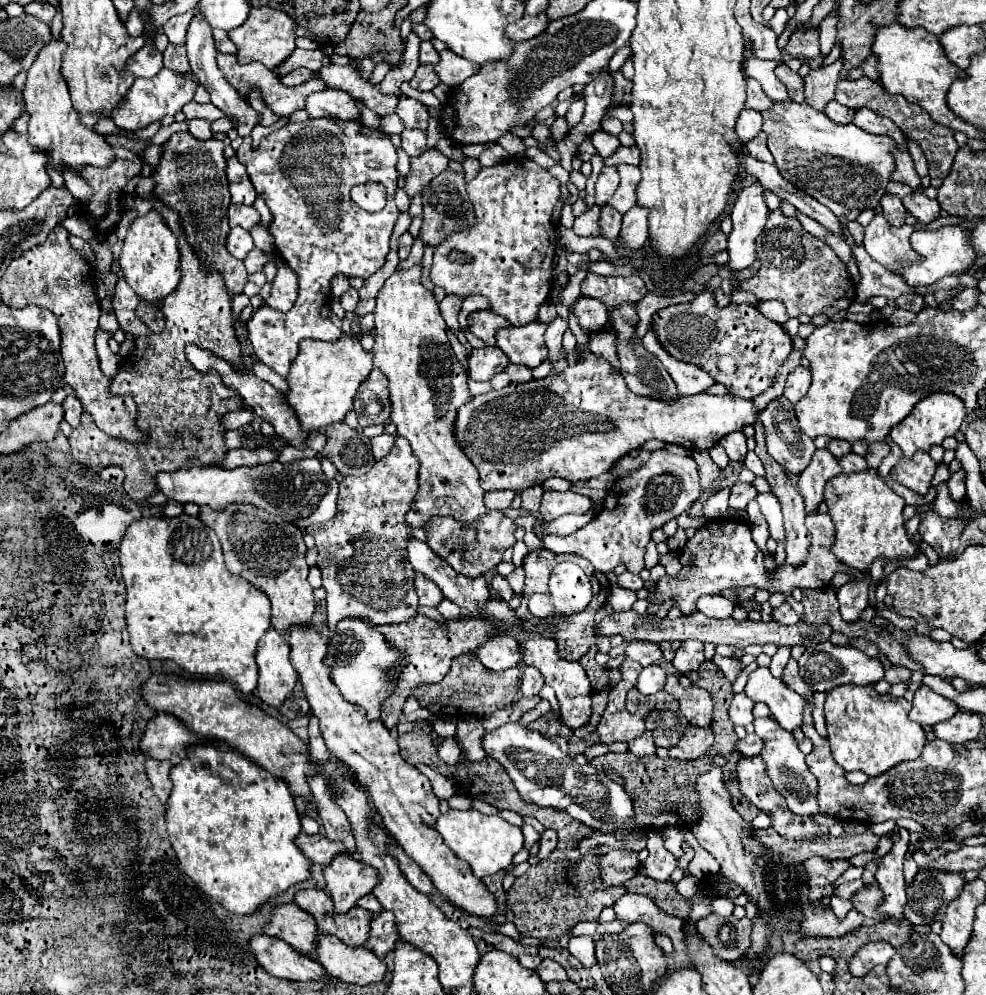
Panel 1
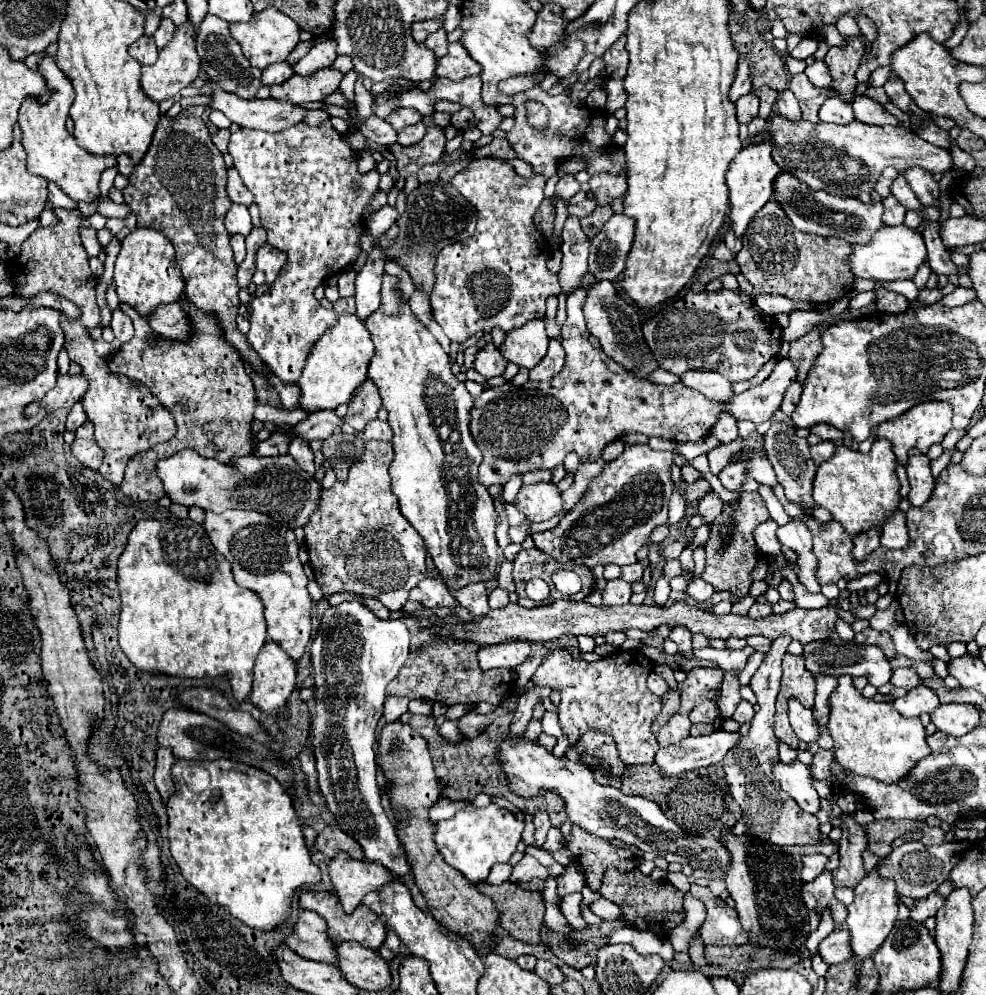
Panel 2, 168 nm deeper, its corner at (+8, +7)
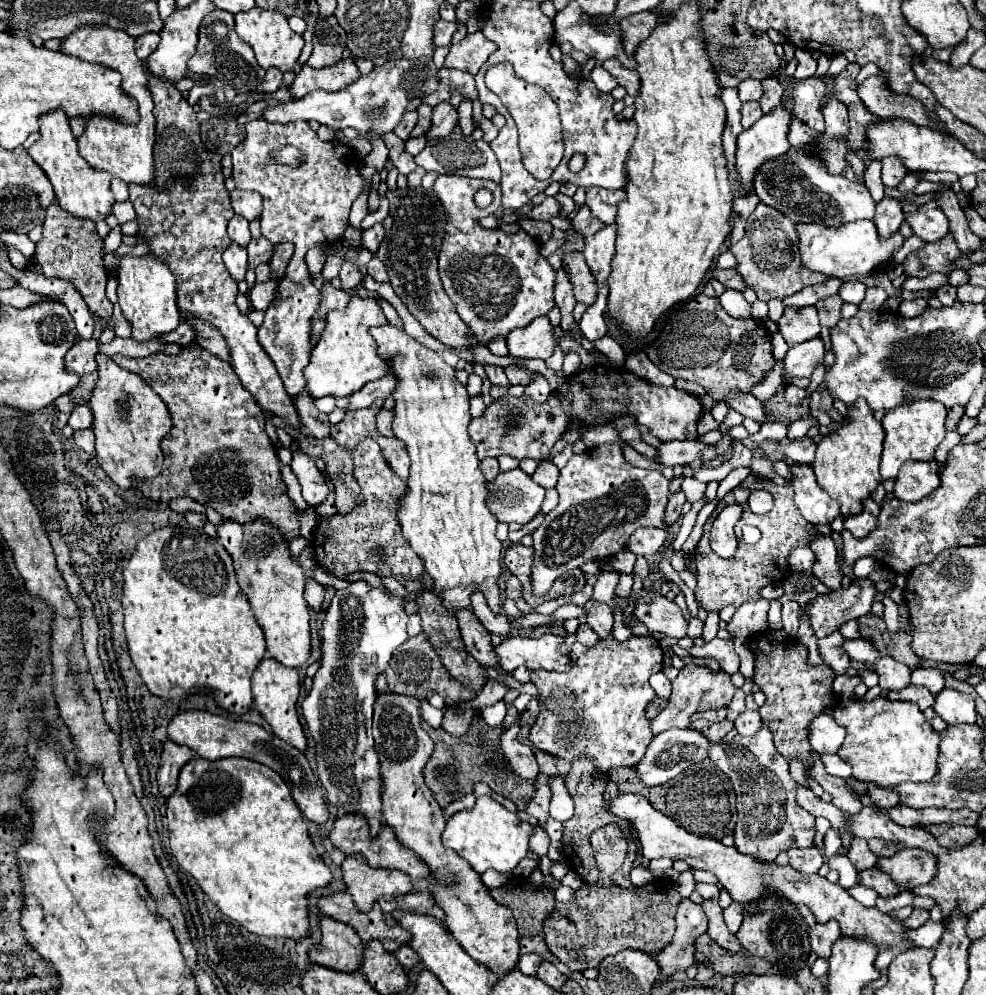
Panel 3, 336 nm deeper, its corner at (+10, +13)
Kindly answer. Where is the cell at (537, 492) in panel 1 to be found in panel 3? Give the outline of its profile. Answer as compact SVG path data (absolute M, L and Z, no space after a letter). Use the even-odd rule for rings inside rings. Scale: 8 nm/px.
M544 461L540 463L540 467L536 469L536 473L532 475L532 479L542 485L544 489L554 489L556 483L558 483L558 467L552 463L552 461Z

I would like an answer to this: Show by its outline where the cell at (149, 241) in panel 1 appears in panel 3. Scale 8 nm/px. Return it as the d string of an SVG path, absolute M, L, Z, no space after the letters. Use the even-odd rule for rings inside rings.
M152 255L122 257L118 271L118 305L124 319L132 325L132 339L138 343L160 339L174 331L180 323L174 275L166 267L166 263L162 263L162 259Z

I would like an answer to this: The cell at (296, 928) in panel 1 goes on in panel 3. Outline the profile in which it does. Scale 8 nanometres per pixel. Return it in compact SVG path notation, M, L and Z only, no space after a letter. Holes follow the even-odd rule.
M324 917L320 921L322 941L310 947L310 959L316 965L330 967L342 973L356 973L362 963L364 943L358 933L340 921Z

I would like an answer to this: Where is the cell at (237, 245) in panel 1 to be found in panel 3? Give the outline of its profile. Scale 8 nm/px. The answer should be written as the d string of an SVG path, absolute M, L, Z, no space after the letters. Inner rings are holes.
M232 243L224 251L224 265L226 265L226 271L232 275L232 279L236 283L244 281L246 271L248 271L248 255L246 255L246 249L242 249L236 243Z

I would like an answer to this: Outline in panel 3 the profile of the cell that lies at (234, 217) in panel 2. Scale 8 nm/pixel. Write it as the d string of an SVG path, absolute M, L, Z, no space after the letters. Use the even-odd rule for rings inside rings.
M234 215L228 223L228 235L234 243L238 243L240 247L246 247L250 243L250 231L248 231L248 221L244 217Z

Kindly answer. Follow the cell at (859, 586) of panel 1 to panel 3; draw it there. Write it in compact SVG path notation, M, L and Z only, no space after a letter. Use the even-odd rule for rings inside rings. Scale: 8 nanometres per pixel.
M872 497L862 501L862 507L864 509L862 513L858 513L858 517L844 517L844 529L850 531L856 539L862 539L876 529L876 521L880 513L880 505L874 503Z

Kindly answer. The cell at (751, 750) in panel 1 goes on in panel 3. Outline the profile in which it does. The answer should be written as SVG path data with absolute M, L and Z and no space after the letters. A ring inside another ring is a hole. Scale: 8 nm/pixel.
M668 729L668 731L660 733L652 739L646 755L636 765L636 773L638 773L640 781L648 787L662 785L662 783L674 779L680 771L688 769L692 763L702 761L708 753L708 747L710 747L710 741L700 731L694 731L694 729Z

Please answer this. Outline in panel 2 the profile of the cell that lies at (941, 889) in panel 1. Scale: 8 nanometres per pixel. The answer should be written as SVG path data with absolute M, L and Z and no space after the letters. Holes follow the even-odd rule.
M932 893L932 895L924 897L924 899L916 899L916 901L914 901L914 907L910 909L910 917L912 917L914 921L922 923L924 919L934 917L936 911L938 911L942 905L944 905L944 897L938 895L938 893Z

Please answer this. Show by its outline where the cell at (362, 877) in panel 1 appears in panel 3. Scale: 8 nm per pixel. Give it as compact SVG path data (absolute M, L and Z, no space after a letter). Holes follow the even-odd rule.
M362 855L346 857L342 863L342 875L348 893L354 897L356 907L362 913L370 913L380 897L398 897L412 891L412 879L406 873L374 869Z

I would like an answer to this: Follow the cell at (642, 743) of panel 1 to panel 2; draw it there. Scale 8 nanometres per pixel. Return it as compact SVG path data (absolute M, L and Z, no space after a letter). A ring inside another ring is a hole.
M554 649L542 659L540 667L532 675L532 683L548 685L560 693L562 701L558 705L558 719L564 735L570 739L570 745L574 745L588 729L612 733L620 759L626 765L638 765L652 763L656 751L660 749L650 731L662 709L660 697L650 693L646 687L646 677L652 669L654 665L640 651L622 651L602 657L596 663L588 663L572 659L568 651Z

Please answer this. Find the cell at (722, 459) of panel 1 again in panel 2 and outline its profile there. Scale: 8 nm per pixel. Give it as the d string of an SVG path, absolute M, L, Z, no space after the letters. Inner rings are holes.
M739 436L738 441L736 441L736 443L732 443L732 445L718 445L718 447L714 447L712 451L708 451L710 471L712 471L714 475L718 475L718 473L720 473L720 469L722 469L724 465L728 465L728 463L730 463L732 455L742 447L742 441L744 441L744 439Z

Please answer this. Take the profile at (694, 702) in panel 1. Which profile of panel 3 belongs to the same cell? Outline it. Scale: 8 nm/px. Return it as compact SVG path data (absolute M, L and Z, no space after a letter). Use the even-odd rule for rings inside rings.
M710 709L710 711L698 712L695 713L691 719L692 721L695 721L699 717L711 722L724 721L724 719L726 719L726 709Z

